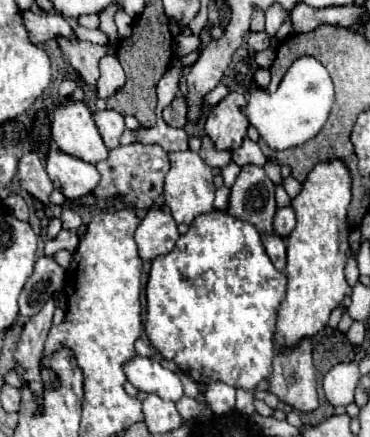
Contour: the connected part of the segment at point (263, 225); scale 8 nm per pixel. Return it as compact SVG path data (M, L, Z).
M244 165L232 187L226 213L256 225L260 233L274 233L272 221L276 209L274 183L268 179L264 167Z

